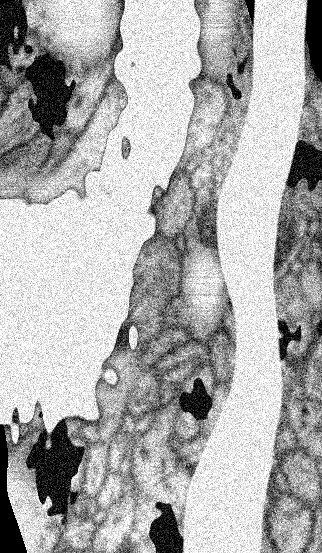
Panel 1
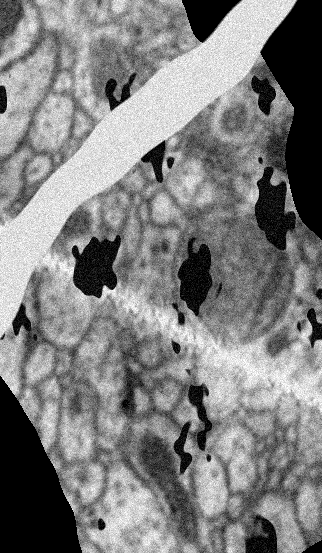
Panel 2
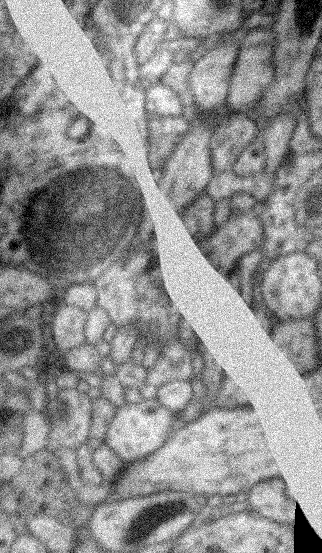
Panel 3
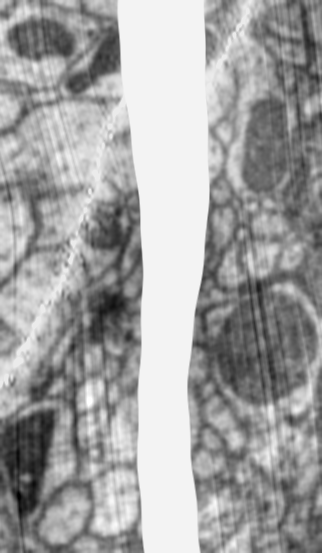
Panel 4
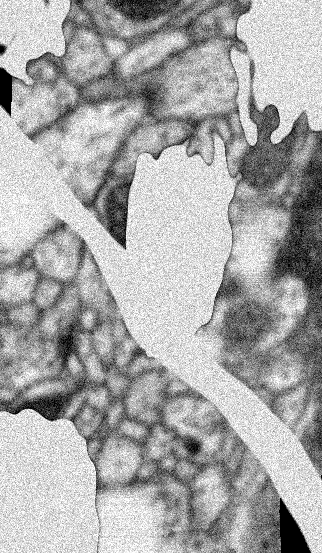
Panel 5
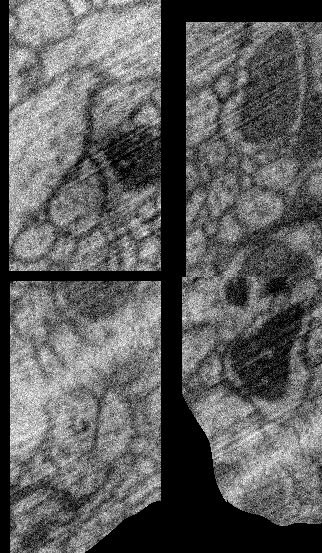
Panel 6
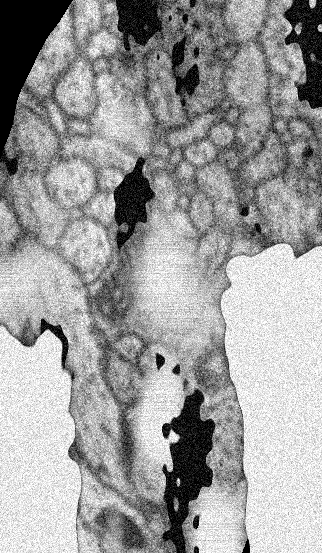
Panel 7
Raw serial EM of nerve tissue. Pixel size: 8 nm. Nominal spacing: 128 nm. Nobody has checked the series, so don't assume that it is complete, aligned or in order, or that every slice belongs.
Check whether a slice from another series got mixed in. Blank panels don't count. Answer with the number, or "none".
none

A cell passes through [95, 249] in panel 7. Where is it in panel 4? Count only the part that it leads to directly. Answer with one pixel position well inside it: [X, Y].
[27, 300]

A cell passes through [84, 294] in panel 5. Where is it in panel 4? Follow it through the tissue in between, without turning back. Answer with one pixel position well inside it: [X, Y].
[99, 232]

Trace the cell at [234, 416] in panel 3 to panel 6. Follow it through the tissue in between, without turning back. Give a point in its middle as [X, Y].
[125, 44]

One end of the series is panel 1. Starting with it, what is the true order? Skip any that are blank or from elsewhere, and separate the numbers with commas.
1, 7, 5, 6, 4, 2, 3

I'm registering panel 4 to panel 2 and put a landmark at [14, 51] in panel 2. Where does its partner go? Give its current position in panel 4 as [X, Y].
[103, 89]

